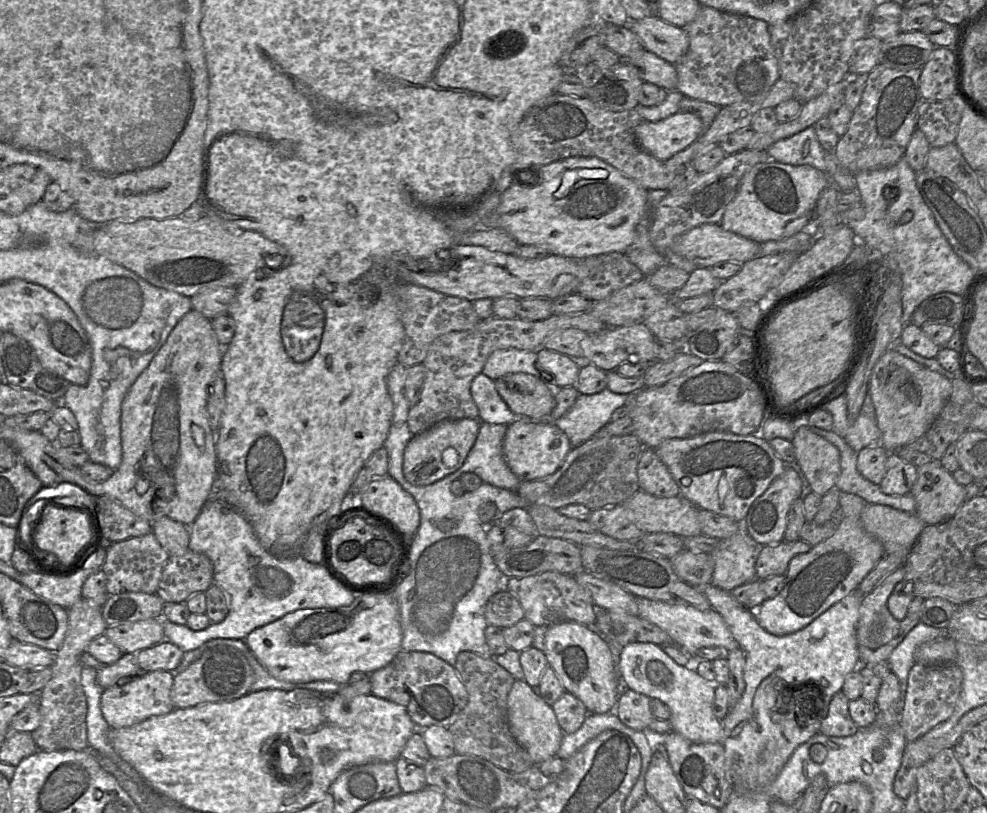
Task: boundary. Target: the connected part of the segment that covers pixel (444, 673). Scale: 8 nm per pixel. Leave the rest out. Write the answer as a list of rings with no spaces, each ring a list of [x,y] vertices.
[[[401,651],[387,666],[369,675],[371,694],[403,706],[417,728],[431,725],[448,727],[468,702],[468,693],[454,666],[437,656],[421,651]]]

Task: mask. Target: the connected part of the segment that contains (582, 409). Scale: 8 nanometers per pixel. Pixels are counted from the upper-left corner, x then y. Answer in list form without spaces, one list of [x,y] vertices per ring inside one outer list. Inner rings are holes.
[[[605,388],[597,394],[580,394],[571,409],[553,423],[568,437],[572,448],[598,434],[625,407],[631,395],[617,394]]]

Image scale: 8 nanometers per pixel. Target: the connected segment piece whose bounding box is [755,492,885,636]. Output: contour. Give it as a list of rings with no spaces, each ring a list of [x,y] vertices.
[[[839,492],[839,507],[843,511],[843,519],[832,536],[790,560],[782,591],[774,598],[767,598],[755,610],[762,628],[777,636],[797,632],[857,589],[885,555],[882,544],[862,526],[860,515],[867,504],[859,496]]]

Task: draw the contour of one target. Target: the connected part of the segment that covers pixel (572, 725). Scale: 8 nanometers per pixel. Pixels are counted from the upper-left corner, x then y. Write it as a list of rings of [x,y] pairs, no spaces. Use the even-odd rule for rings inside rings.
[[[566,691],[551,707],[564,734],[576,732],[589,714],[584,703]]]

